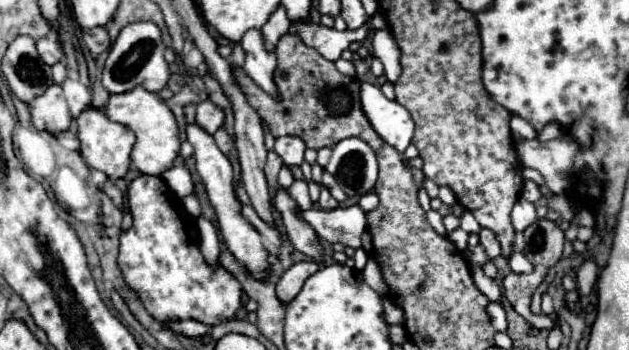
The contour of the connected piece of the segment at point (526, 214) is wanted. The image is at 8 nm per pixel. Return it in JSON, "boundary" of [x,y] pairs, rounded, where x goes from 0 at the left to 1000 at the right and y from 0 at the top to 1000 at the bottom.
{"boundary":[[[825,566],[816,606],[812,606],[812,629],[816,629],[816,646],[822,663],[831,663],[838,646],[844,646],[851,629],[854,629],[854,611],[851,611],[851,589],[844,577],[838,577],[835,566]]]}

